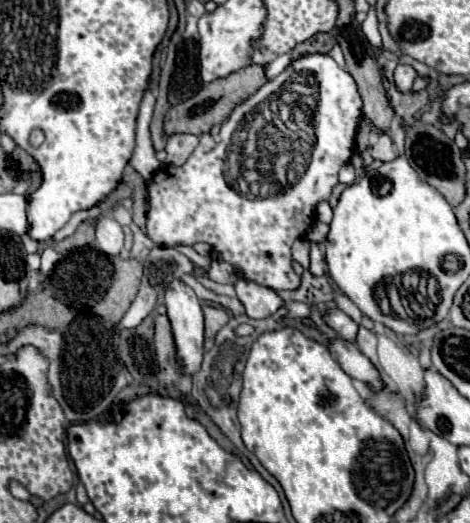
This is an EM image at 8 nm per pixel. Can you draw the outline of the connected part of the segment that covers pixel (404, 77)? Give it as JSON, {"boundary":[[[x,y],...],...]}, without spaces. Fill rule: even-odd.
{"boundary":[[[399,63],[397,69],[395,69],[395,75],[393,75],[393,81],[397,85],[397,89],[401,91],[409,91],[413,87],[413,81],[417,77],[417,71],[411,67],[411,65],[403,65]]]}

